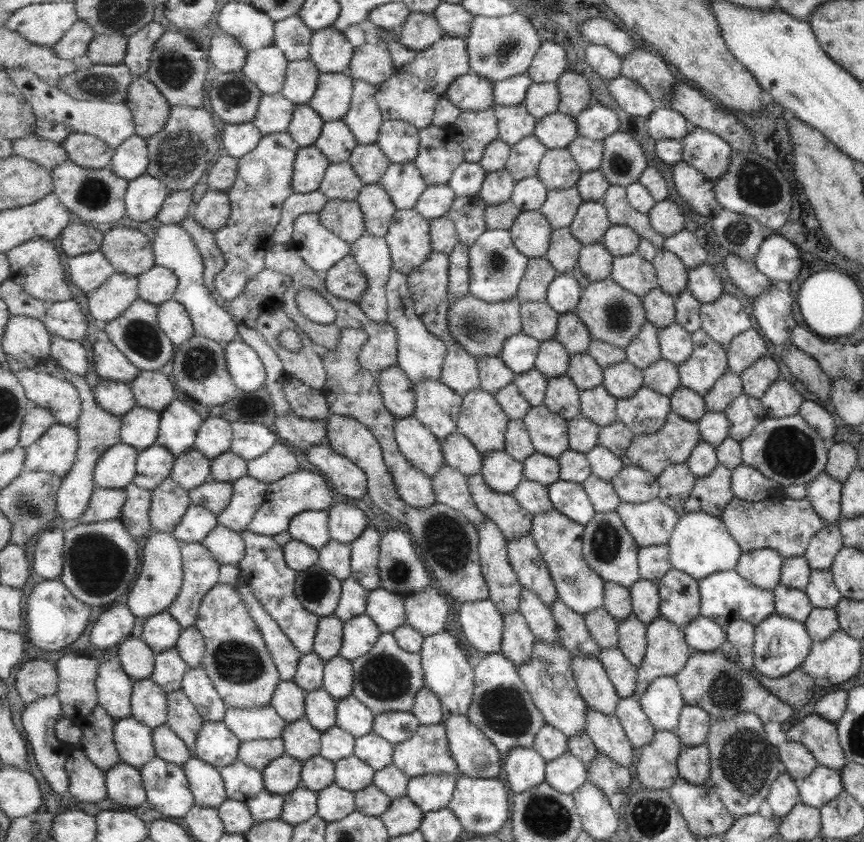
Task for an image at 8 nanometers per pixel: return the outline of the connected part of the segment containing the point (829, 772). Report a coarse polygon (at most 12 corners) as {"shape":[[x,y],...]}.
{"shape":[[818,763],[796,779],[797,802],[818,809],[843,791],[840,773]]}

